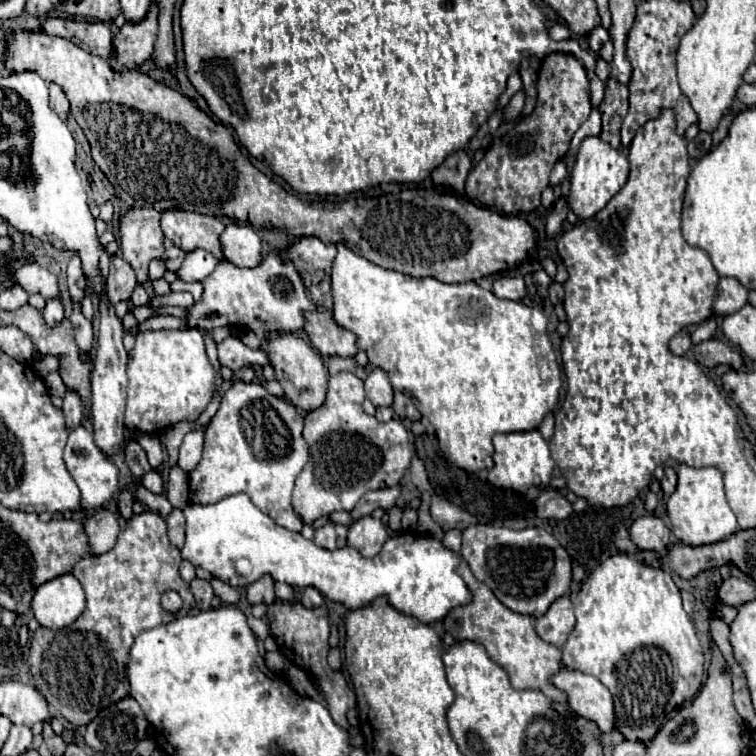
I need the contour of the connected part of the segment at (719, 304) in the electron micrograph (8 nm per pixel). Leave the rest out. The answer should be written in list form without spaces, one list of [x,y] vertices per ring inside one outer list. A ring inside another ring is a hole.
[[[731,277],[719,279],[715,303],[713,303],[715,313],[731,315],[731,313],[739,311],[747,303],[747,295],[749,295],[749,289],[745,289],[737,279],[731,279]]]

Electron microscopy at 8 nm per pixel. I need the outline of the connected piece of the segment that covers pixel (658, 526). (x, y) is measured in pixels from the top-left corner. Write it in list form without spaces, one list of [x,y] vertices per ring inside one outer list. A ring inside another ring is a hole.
[[[653,515],[639,517],[629,527],[631,541],[643,551],[657,551],[659,553],[659,551],[667,549],[669,533],[671,531],[665,527],[665,523]]]

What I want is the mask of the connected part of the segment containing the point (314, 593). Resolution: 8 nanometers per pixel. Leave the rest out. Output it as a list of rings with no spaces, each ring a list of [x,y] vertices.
[[[307,587],[305,589],[305,593],[303,593],[303,597],[301,597],[301,603],[305,605],[305,607],[321,607],[323,603],[325,603],[325,597],[323,597],[323,593],[319,591],[319,589],[315,589],[315,587]]]

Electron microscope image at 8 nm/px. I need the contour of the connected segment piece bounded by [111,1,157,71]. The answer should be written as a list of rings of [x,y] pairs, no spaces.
[[[157,1],[151,3],[147,15],[139,23],[129,21],[115,35],[113,47],[117,55],[113,55],[111,59],[113,69],[127,71],[139,67],[153,55],[155,41],[157,41]]]

